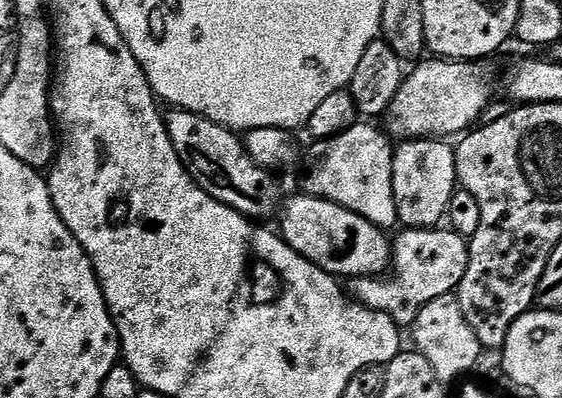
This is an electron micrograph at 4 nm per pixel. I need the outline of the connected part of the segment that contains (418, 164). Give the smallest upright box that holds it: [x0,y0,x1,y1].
[394,139,459,230]

